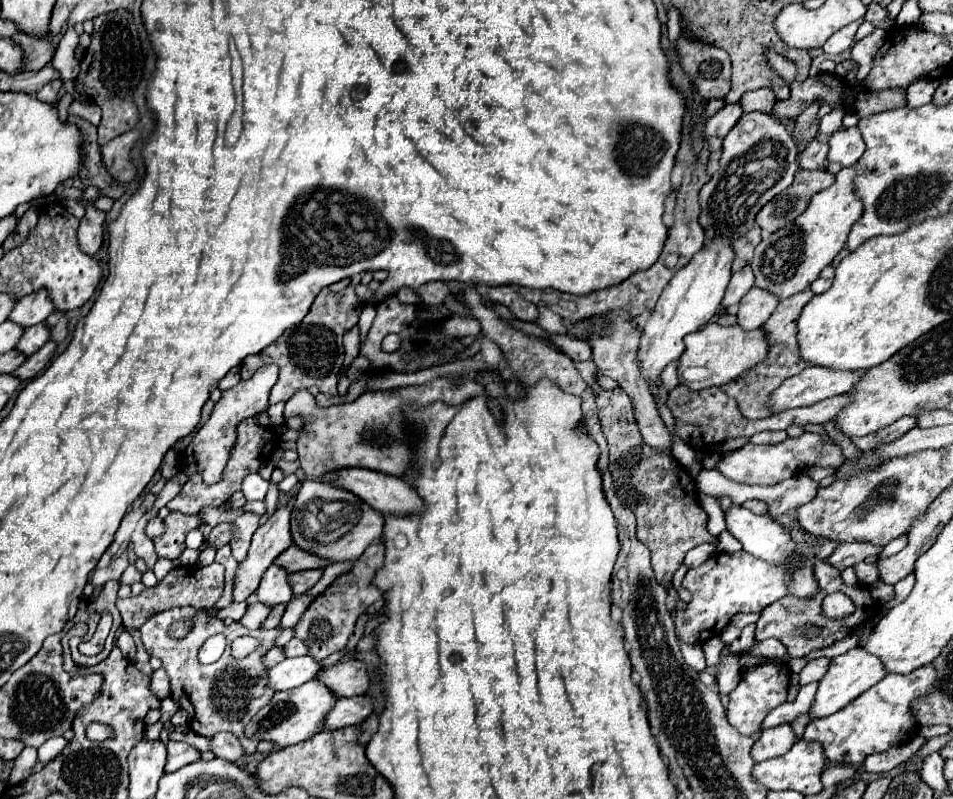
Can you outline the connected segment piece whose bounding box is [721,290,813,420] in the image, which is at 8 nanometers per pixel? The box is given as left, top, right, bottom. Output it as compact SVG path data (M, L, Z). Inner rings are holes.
M799 292L787 300L781 300L777 310L769 316L769 320L763 324L765 336L769 340L769 352L767 358L759 364L755 364L749 372L743 372L739 378L727 382L721 386L721 390L725 394L729 394L731 398L737 400L739 410L745 418L749 420L757 420L757 418L765 418L771 416L765 412L765 400L769 400L769 392L773 392L783 380L787 380L789 376L795 376L797 372L805 370L809 364L805 360L801 360L799 356L799 346L797 346L797 318L803 310L803 306L813 298L813 292Z

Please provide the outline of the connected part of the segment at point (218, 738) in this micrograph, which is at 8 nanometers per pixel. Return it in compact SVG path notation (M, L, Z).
M221 732L221 734L215 734L211 738L211 752L217 758L223 758L229 762L235 762L237 758L243 756L243 748L241 748L239 740L229 732Z

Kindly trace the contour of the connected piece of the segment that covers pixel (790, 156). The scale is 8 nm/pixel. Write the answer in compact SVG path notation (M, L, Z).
M763 112L741 116L723 140L719 170L701 190L701 226L711 230L717 238L737 240L741 234L751 230L757 212L793 182L793 174L799 168L795 160L797 144L781 120Z

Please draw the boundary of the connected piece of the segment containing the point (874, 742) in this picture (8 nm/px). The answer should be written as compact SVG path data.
M927 664L925 668L909 674L909 676L897 676L887 674L879 684L863 692L859 698L855 698L851 704L847 704L843 710L811 720L805 728L803 740L807 742L819 742L823 746L823 752L833 762L843 764L861 764L869 754L885 752L893 746L905 744L909 740L909 730L917 730L917 722L911 718L909 704L917 696L933 692L933 682L937 680L937 674L933 672L933 666Z

